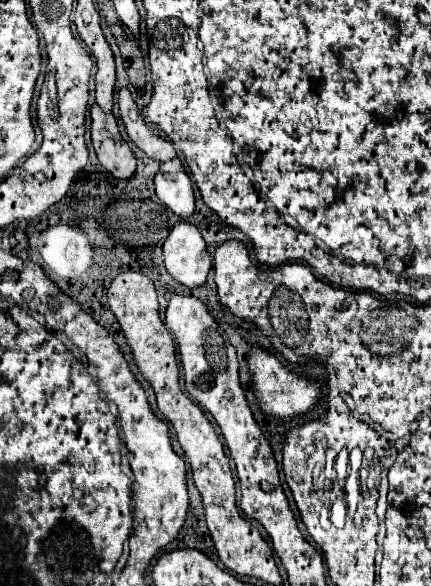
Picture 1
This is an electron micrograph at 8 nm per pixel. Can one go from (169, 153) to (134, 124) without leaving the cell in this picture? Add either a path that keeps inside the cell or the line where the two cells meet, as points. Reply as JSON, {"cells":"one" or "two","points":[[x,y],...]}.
{"cells":"one","points":[[150,142]]}

